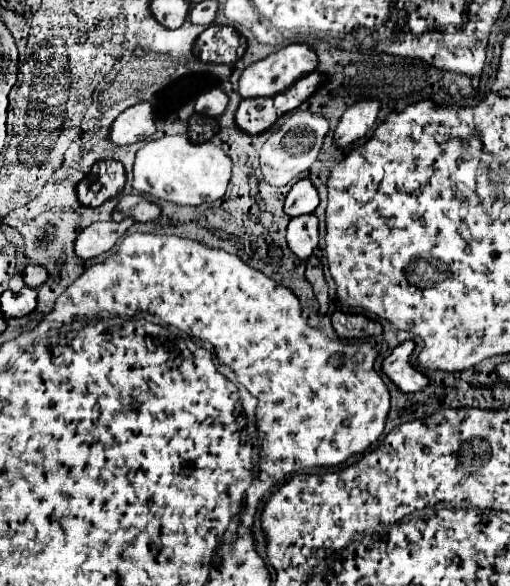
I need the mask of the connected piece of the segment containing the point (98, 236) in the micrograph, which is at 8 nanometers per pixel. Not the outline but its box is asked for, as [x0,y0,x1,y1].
[75,219,131,259]

